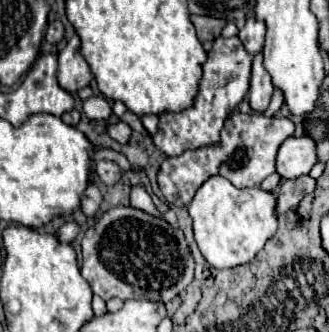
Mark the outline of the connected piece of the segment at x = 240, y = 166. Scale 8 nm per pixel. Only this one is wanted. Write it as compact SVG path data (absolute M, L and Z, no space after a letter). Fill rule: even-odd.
M235 112L225 120L221 130L221 142L217 146L207 146L199 150L187 150L181 156L167 158L159 172L157 184L163 196L173 206L189 206L197 188L211 176L219 174L227 178L235 188L259 186L267 176L275 172L275 156L285 138L293 136L295 126L289 118L267 118L265 114L241 114Z

